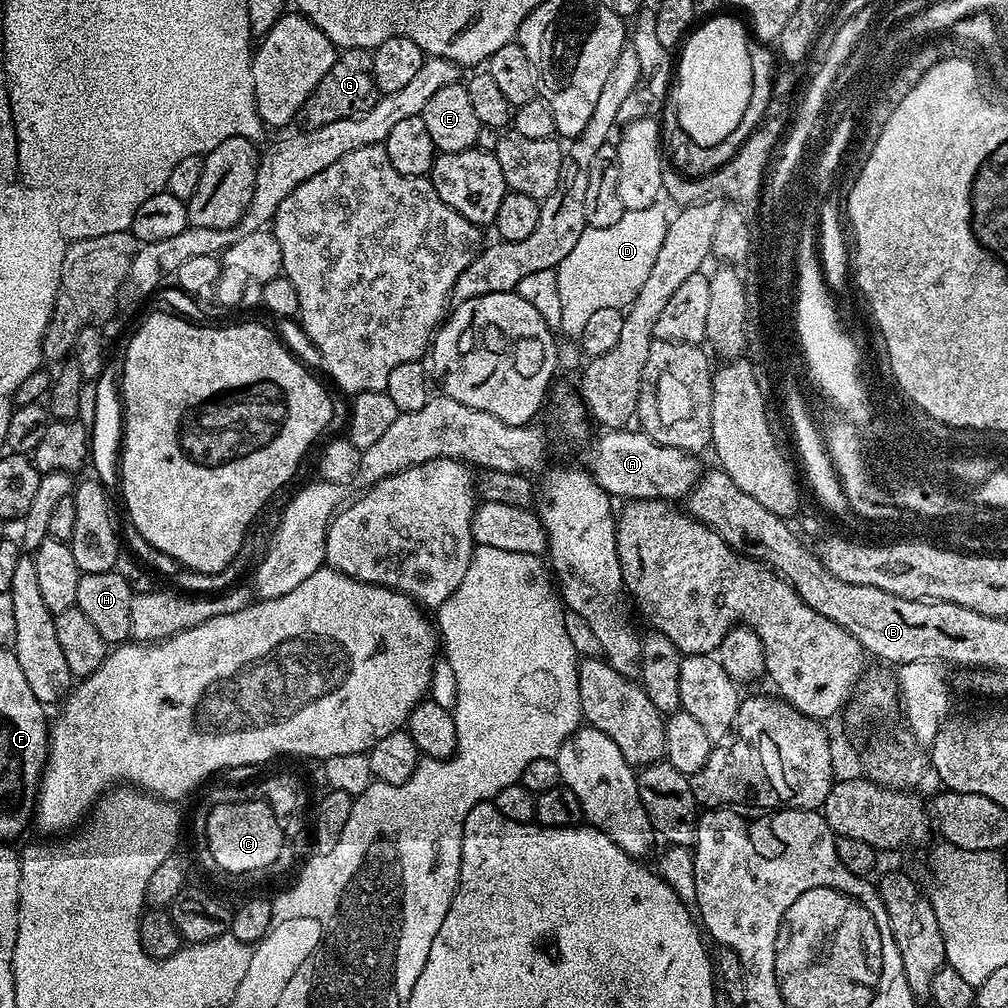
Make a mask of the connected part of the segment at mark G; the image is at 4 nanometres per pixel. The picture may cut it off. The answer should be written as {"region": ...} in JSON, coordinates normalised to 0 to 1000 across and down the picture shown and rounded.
{"region":[[[343,48],[334,55],[333,61],[323,75],[315,81],[311,91],[304,97],[296,116],[296,123],[301,130],[315,129],[326,121],[335,121],[335,117],[355,115],[367,109],[375,97],[369,52],[364,48]]]}

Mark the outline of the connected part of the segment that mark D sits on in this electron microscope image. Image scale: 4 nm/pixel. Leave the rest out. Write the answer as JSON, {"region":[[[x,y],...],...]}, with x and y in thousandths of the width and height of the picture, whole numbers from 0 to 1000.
{"region":[[[655,204],[641,208],[625,208],[609,220],[609,224],[582,225],[569,243],[569,248],[551,266],[555,295],[558,302],[558,319],[555,325],[567,335],[574,334],[585,312],[598,306],[615,306],[617,300],[625,300],[637,288],[649,256],[661,236],[664,215]]]}

